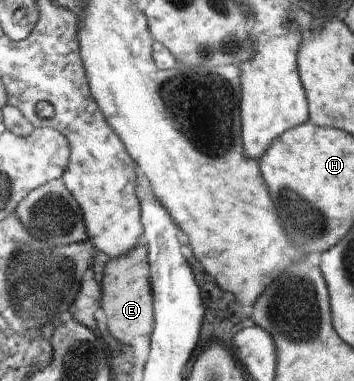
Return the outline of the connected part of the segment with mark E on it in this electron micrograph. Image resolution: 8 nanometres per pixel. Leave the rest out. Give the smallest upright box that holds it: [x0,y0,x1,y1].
[101,245,155,344]

